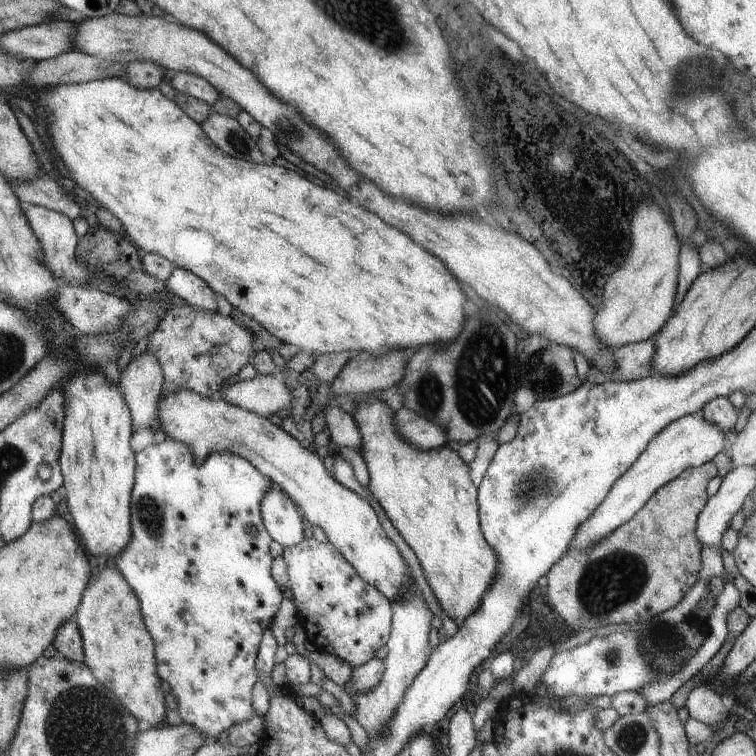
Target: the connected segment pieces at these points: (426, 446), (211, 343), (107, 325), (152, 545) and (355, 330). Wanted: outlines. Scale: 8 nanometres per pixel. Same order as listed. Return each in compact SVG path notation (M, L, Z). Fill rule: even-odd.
M404 406L395 414L395 426L406 442L419 449L427 451L449 444L441 425Z
M181 301L172 305L159 320L146 351L153 352L164 368L166 393L184 387L212 397L221 390L224 380L238 374L248 358L254 356L253 335L230 317Z
M62 282L55 299L55 310L64 313L74 328L82 335L114 335L131 311L131 300L126 297L105 293L90 287L75 287Z
M167 438L162 443L152 443L137 454L136 482L134 483L133 511L131 512L133 536L123 551L120 551L114 558L113 563L124 574L141 601L141 612L145 624L152 633L156 644L158 676L163 678L169 690L174 694L178 704L177 709L183 718L183 722L204 733L207 736L207 742L216 742L217 736L222 731L247 721L255 715L252 695L253 686L258 680L256 676L259 675L256 654L260 650L266 628L271 628L270 622L272 622L274 614L278 612L280 602L284 600L282 590L278 588L273 574L270 574L270 568L273 568L272 556L270 556L272 536L268 534L268 529L265 527L265 521L261 515L261 500L266 491L269 492L270 487L274 487L273 481L257 468L254 468L250 461L228 451L210 453L204 460L198 462L196 452L189 444ZM248 526L254 526L256 534L250 534Z
M112 77L87 83L54 85L45 88L33 103L36 107L39 105L45 108L49 121L49 136L68 168L77 191L89 198L93 206L107 208L117 216L123 224L124 233L143 253L162 255L171 260L176 268L199 276L218 295L225 296L233 308L237 308L238 313L243 312L258 321L282 343L296 344L299 350L313 350L319 354L342 351L359 353L368 350L370 354L380 356L394 348L420 348L424 344L436 344L434 338L452 338L456 332L462 330L466 296L460 290L458 280L450 274L442 260L420 248L404 232L384 224L376 214L352 204L348 198L340 196L330 188L316 186L298 172L280 166L250 164L226 156L208 140L209 137L197 121L158 90L140 90L122 77Z

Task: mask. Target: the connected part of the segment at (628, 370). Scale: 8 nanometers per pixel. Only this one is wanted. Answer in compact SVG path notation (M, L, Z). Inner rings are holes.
M649 338L618 347L615 352L615 365L619 368L619 380L632 381L654 374L656 343L654 338Z

